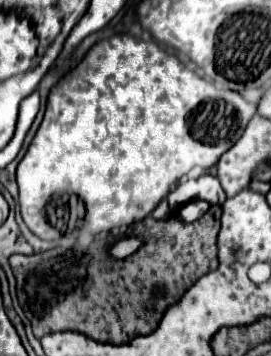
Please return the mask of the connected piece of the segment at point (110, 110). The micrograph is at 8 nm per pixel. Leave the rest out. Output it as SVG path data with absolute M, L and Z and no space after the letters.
M150 33L151 38L147 41L144 39L140 39L140 37L130 37L130 35L114 35L114 37L110 37L110 39L104 39L104 41L100 41L100 43L96 43L86 55L84 55L84 59L72 69L72 71L68 71L54 87L52 87L52 91L50 91L50 95L48 95L48 103L46 103L46 113L44 113L44 119L42 119L42 123L40 123L40 129L36 131L36 135L34 135L34 139L32 139L32 143L30 143L30 147L28 147L28 151L26 151L26 155L22 157L22 161L18 163L18 171L16 171L16 179L18 179L18 187L20 187L20 209L22 209L22 217L24 217L24 223L28 225L28 229L36 235L36 237L40 237L40 239L44 239L44 241L50 241L50 237L54 237L54 225L50 225L48 221L46 221L46 203L50 201L50 197L52 195L56 195L56 193L78 193L78 197L82 197L82 203L84 203L84 207L86 207L86 229L90 229L90 233L92 235L96 235L96 233L102 233L102 231L110 231L110 229L114 229L114 227L122 227L122 225L132 225L132 223L136 223L136 221L142 221L146 215L150 215L156 207L158 207L158 203L170 193L170 187L174 185L174 183L178 183L192 167L202 167L202 169L210 169L210 167L214 167L216 163L218 163L218 159L222 157L222 153L226 153L238 139L240 139L240 135L244 133L244 129L246 129L246 125L248 125L248 121L252 119L252 115L254 115L254 103L248 103L240 93L236 93L236 91L222 91L222 89L218 89L218 87L214 87L210 81L206 81L206 77L204 75L204 71L186 55L186 53L182 53L182 51L178 51L178 49L174 49L174 47L170 47L170 45L166 45L166 43L160 43L160 41L156 41L154 37L152 37L152 33Z

